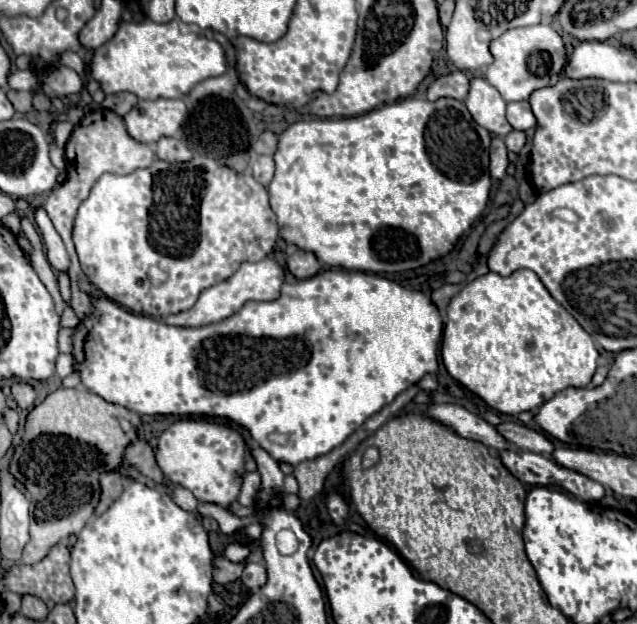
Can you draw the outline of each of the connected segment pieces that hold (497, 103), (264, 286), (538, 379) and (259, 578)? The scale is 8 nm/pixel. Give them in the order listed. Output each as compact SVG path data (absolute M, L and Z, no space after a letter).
M471 77L469 81L469 95L465 99L465 105L481 127L485 127L489 133L505 137L513 131L513 127L505 119L505 101L501 93L487 83L483 77Z
M265 257L257 263L247 261L239 267L239 271L233 277L205 289L191 309L181 311L177 315L169 315L165 321L171 325L179 325L179 327L201 327L207 323L223 321L225 317L239 311L239 307L243 307L243 303L247 303L247 301L275 301L275 299L279 299L283 281L285 281L285 271L275 259Z
M523 269L509 277L489 271L467 283L449 299L447 323L443 329L445 369L457 383L481 397L499 413L519 415L523 411L541 407L567 387L587 387L597 369L597 359L599 351L591 335L549 295L533 271Z
M247 563L241 575L241 581L251 589L251 591L259 591L265 583L267 583L267 573L265 573L265 565L263 563Z

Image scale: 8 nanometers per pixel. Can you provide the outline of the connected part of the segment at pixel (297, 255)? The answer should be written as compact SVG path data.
M299 249L299 251L295 251L295 253L287 259L287 269L289 269L295 277L299 277L299 279L307 279L307 277L319 273L321 263L319 263L319 259L317 259L311 251Z

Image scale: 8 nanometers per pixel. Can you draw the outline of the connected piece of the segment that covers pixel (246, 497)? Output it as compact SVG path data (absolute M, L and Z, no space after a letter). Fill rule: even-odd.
M257 471L247 473L243 477L238 503L243 506L251 506L260 487L260 475Z

